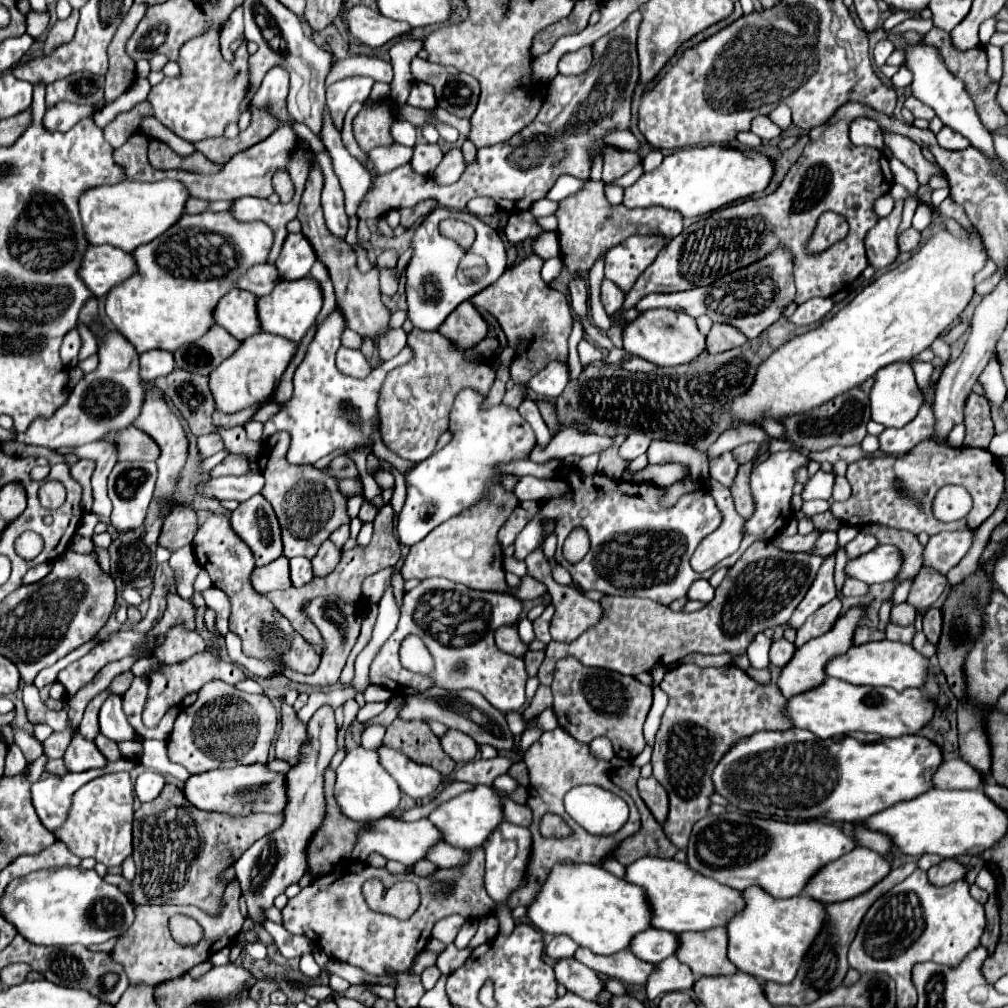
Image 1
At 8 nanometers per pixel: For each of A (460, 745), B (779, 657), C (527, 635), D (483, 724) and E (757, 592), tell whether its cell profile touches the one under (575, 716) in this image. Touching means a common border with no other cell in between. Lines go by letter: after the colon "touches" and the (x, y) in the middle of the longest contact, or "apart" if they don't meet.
A: apart
B: apart
C: apart
D: apart
E: touches (587, 666)

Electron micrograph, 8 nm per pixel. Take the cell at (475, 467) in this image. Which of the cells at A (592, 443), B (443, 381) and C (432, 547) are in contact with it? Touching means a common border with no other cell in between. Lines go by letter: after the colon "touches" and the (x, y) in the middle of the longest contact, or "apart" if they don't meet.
A: touches (531, 449)
B: touches (456, 396)
C: touches (463, 509)

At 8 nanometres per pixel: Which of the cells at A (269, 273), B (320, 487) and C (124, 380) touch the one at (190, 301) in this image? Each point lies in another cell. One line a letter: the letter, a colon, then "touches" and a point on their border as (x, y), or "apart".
A: touches (247, 270)
B: apart
C: touches (128, 340)

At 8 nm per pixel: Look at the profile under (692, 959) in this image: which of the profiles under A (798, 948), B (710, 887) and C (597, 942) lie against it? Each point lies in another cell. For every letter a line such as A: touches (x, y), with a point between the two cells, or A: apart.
A: touches (727, 949)
B: touches (700, 931)
C: apart

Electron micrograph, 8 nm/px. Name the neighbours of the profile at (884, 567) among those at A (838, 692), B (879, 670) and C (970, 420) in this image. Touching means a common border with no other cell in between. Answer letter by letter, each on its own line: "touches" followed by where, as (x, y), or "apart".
A: apart
B: apart
C: apart

